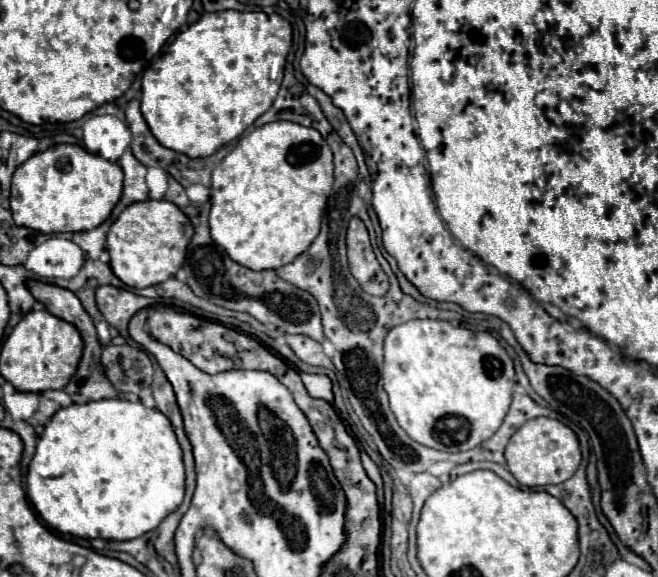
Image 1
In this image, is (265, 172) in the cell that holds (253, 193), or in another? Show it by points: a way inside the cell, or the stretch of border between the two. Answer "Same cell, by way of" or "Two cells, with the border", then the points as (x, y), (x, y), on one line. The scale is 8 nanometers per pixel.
Same cell, by way of (253, 182)

